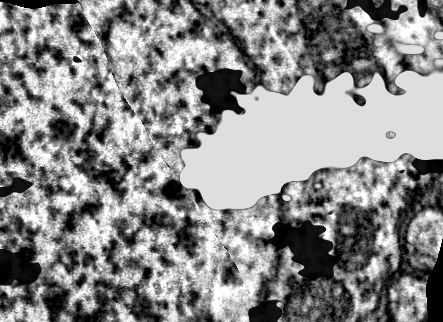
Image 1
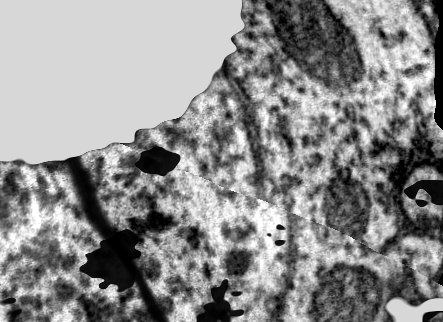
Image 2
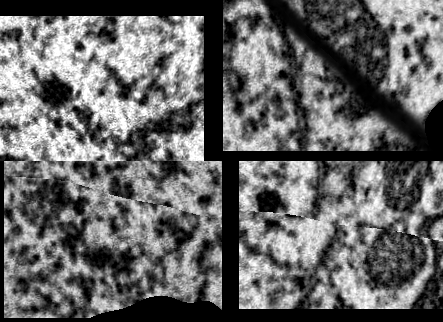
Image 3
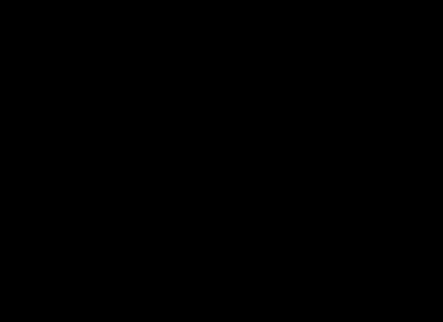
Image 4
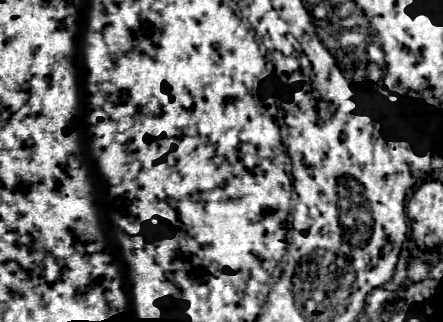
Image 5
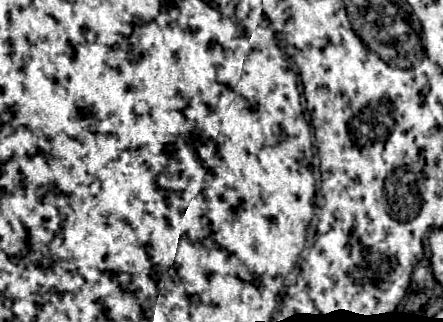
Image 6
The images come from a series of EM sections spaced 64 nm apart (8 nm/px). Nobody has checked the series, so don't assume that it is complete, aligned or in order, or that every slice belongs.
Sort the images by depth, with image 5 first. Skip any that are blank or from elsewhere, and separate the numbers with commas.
5, 1, 2, 3, 6

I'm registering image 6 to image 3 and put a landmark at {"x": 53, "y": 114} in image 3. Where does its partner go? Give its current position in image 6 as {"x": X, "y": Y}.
{"x": 80, "y": 137}

